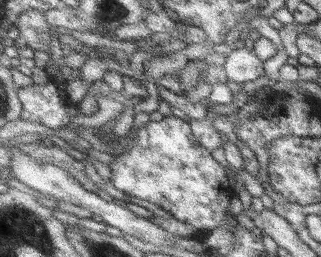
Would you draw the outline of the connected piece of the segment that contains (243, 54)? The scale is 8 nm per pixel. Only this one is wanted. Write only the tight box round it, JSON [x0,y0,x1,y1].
[225,45,266,84]

